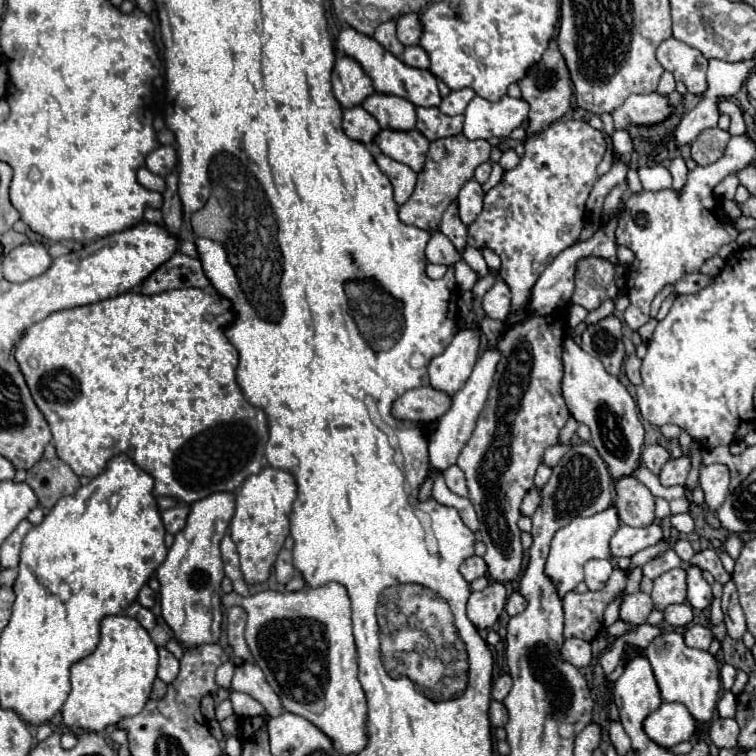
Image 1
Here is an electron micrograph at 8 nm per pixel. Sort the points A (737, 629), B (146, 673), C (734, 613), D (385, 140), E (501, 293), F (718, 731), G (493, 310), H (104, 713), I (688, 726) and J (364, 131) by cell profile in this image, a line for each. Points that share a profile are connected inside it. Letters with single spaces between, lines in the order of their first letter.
A C
B H
D
E G
F
I
J

